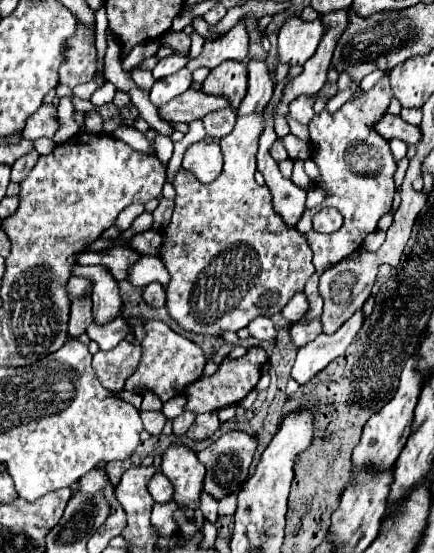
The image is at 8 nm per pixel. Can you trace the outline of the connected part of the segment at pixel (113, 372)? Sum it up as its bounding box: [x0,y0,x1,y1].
[93,340,141,392]

